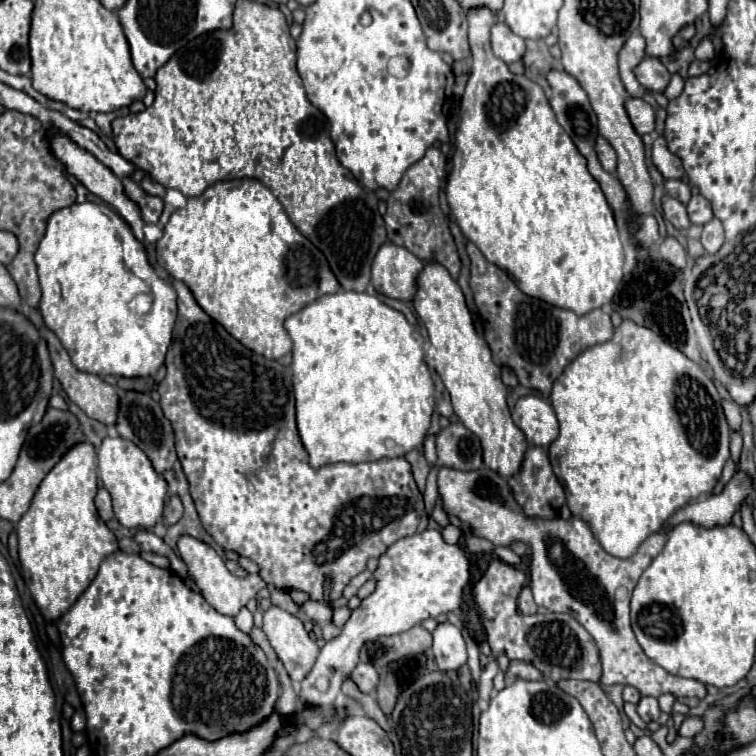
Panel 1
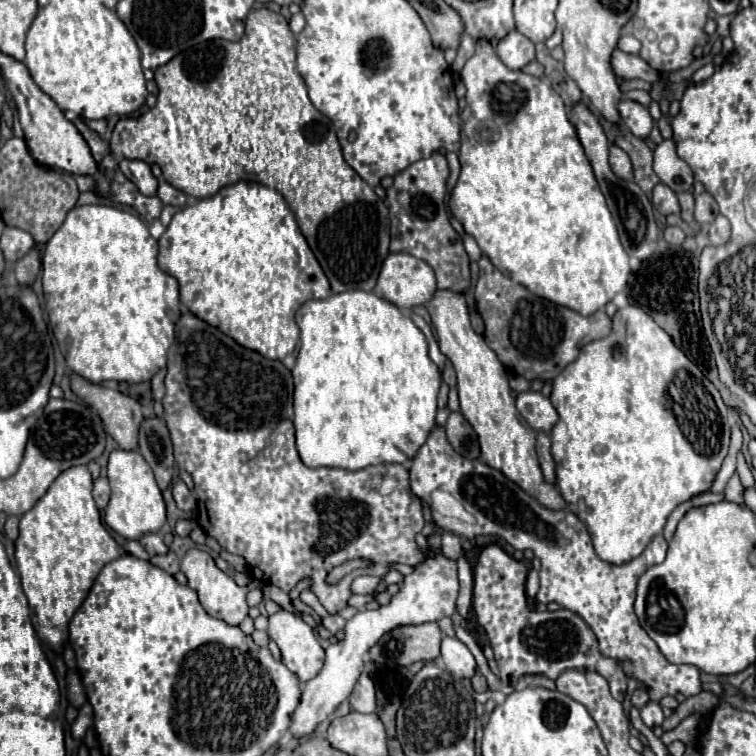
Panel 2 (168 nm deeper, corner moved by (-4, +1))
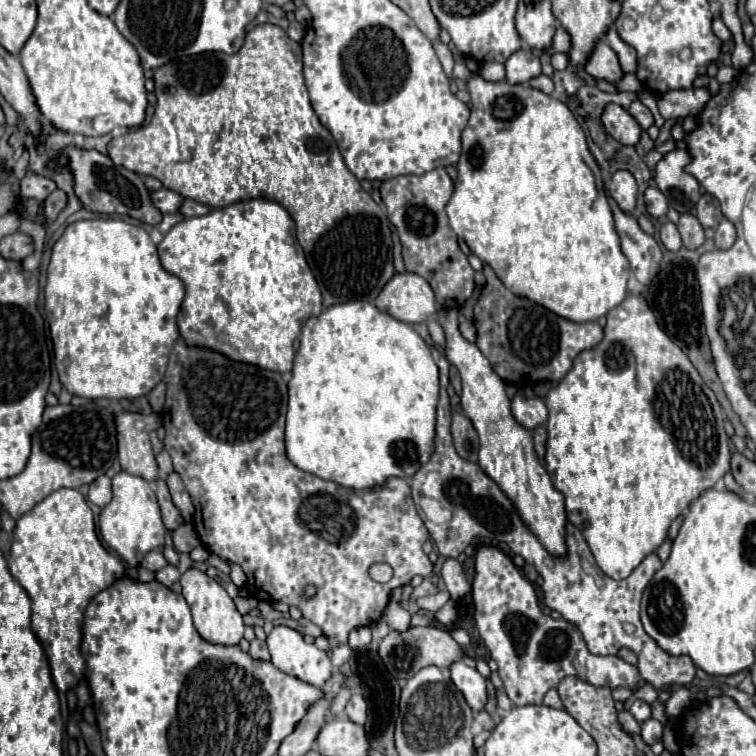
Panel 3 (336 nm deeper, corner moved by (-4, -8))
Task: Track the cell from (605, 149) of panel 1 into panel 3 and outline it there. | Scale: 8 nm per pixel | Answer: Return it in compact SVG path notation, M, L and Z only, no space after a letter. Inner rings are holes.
M616 171L610 179L610 195L614 197L614 201L628 213L634 211L636 205L636 191L638 185L634 183L634 175L630 175L630 171Z

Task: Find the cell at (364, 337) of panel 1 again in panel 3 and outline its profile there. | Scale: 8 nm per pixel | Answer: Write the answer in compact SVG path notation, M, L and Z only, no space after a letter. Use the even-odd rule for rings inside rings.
M350 301L338 303L322 309L320 315L310 317L302 323L300 335L294 341L294 369L292 379L288 383L288 413L286 413L286 455L288 459L302 471L318 475L320 479L334 481L342 487L350 489L368 489L384 483L388 477L412 477L426 459L430 459L434 449L434 425L436 425L436 405L438 405L439 370L432 359L430 349L426 347L424 339L412 329L412 325L394 319L392 315L376 309L372 303L364 301Z

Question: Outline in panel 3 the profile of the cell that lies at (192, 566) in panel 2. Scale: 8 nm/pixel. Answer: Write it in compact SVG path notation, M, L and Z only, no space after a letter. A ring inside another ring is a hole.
M190 567L182 579L182 595L188 601L190 609L192 609L192 617L194 617L194 627L198 629L198 633L210 641L210 643L220 643L220 645L238 645L238 641L244 635L244 623L242 623L242 615L238 613L234 601L230 599L230 595L226 593L226 589L216 583L212 577L208 577L204 571Z

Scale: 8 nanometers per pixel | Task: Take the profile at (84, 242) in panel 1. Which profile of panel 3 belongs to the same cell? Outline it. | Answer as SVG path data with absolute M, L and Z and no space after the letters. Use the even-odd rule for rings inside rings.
M90 219L90 221L76 221L72 225L66 227L66 231L62 233L62 237L54 243L52 247L52 257L48 263L48 281L46 281L46 317L48 317L48 327L50 327L50 335L54 341L54 363L60 375L60 383L72 393L72 395L80 395L80 397L88 397L88 399L136 399L142 397L146 393L150 393L164 377L166 365L168 365L168 357L170 357L170 349L174 345L174 339L178 339L178 325L176 325L176 315L180 309L180 303L184 299L184 283L162 269L160 261L158 261L158 253L156 253L156 245L150 241L148 233L138 227L138 225L130 225L122 219Z

